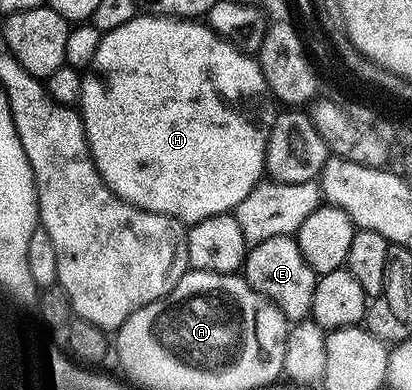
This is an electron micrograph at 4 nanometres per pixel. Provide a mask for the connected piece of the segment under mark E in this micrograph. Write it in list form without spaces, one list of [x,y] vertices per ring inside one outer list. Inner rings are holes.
[[[282,235],[269,237],[269,241],[254,244],[247,252],[241,268],[242,274],[255,290],[270,299],[289,321],[306,319],[311,314],[316,273],[301,253],[298,238]]]

